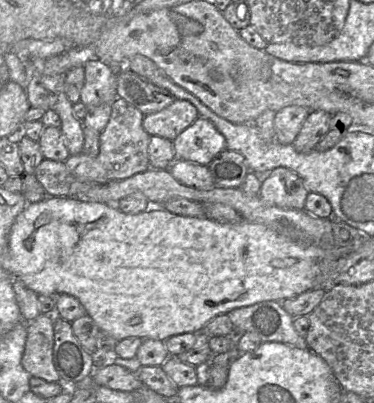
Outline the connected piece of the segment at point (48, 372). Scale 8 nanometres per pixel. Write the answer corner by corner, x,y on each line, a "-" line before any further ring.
40,313
34,320
27,322
27,337
21,359
23,368
33,377
48,382
60,382
60,376
53,362
54,322
55,317

